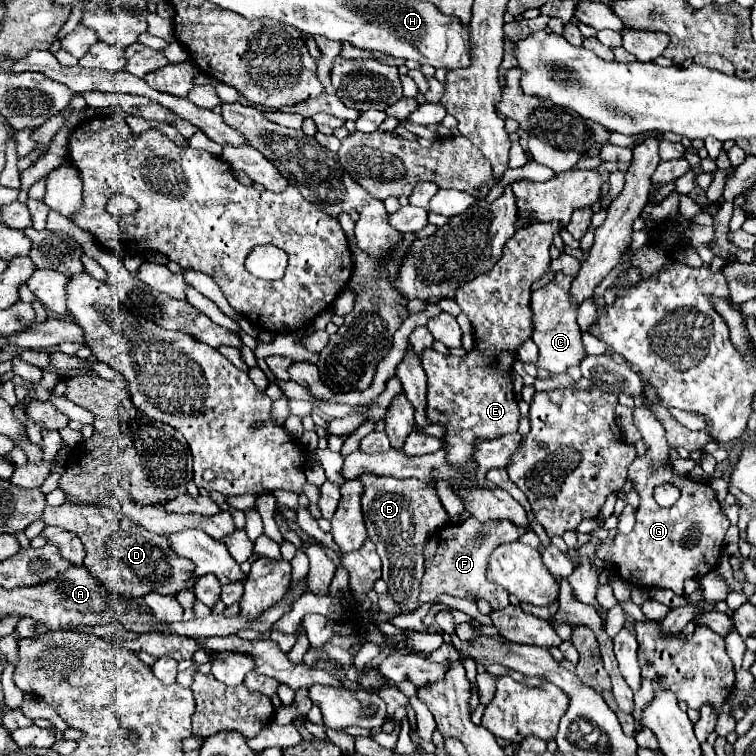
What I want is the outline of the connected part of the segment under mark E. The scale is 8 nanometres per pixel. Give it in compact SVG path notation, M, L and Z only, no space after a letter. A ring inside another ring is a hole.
M532 223L518 229L504 245L504 255L492 271L460 285L454 301L460 305L462 313L468 315L474 327L476 345L470 353L464 357L447 356L428 348L420 357L428 377L426 415L430 423L440 423L446 429L442 437L446 461L462 473L476 475L474 451L478 441L496 439L518 429L520 411L512 387L512 369L516 349L532 335L530 285L546 273L552 261L548 249L552 245L552 235L558 229L558 223ZM510 323L520 323L522 329L506 331L504 327L510 327Z

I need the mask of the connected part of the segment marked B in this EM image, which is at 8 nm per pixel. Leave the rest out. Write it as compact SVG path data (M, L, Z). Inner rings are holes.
M364 475L360 477L364 483L366 491L362 495L362 511L364 511L364 521L368 529L368 537L376 543L378 553L382 557L382 579L388 585L388 593L396 603L400 603L400 611L404 615L414 613L418 609L418 593L420 593L420 583L424 577L424 543L440 529L448 525L448 513L444 511L436 491L428 487L424 481L418 479L394 479L394 477L374 477L374 475Z

